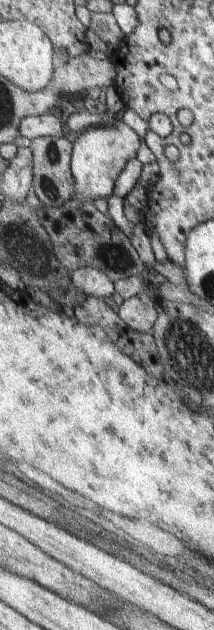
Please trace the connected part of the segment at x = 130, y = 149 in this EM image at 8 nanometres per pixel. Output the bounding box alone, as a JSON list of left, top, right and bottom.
[72,114,141,199]

